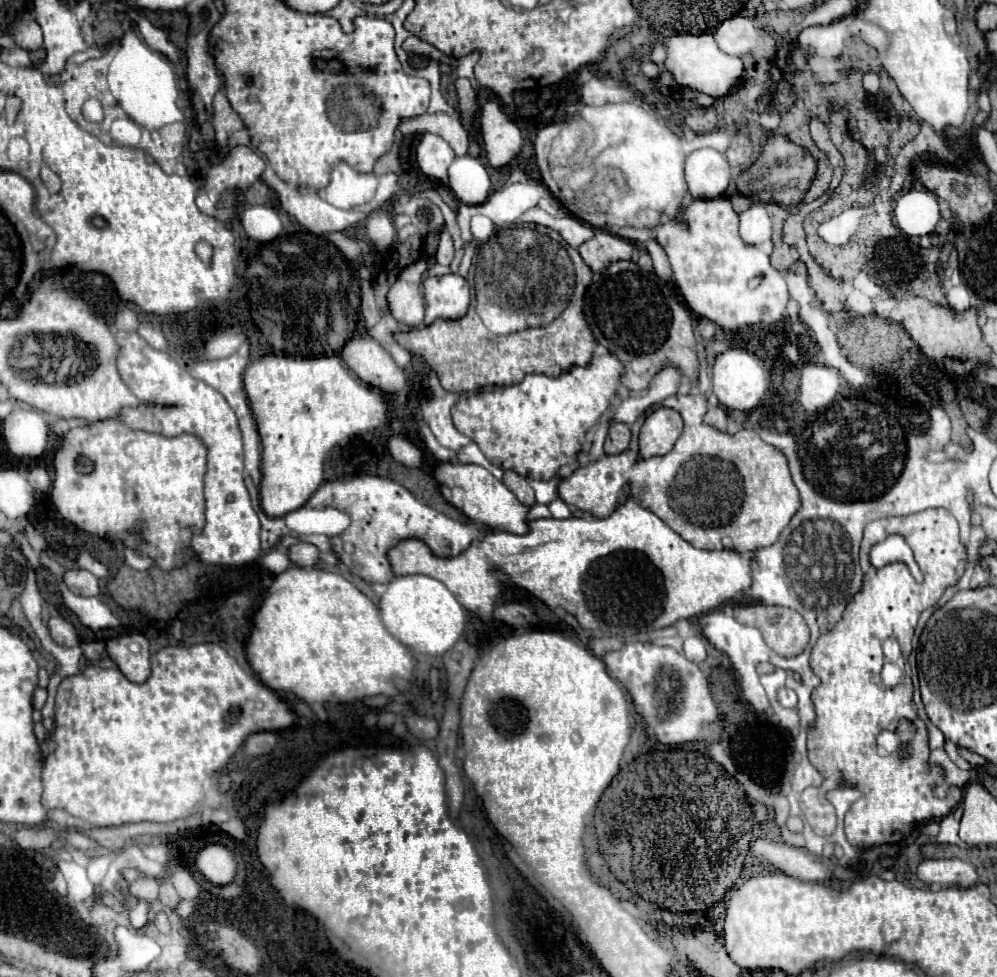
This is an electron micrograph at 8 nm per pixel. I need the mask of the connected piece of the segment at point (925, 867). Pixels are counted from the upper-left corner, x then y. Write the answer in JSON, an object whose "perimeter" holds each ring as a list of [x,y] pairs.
{"perimeter":[[[952,858],[952,860],[922,860],[916,874],[928,886],[940,884],[940,886],[970,888],[978,880],[974,866],[964,862],[964,860],[958,860],[958,858]]]}

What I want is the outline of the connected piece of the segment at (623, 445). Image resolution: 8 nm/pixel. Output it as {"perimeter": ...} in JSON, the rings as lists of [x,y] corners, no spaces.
{"perimeter":[[[612,422],[604,442],[606,454],[620,454],[628,448],[628,444],[630,444],[630,428],[622,422]]]}

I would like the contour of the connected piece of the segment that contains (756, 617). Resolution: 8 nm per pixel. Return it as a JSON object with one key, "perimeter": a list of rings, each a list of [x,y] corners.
{"perimeter":[[[734,606],[734,618],[756,626],[766,644],[780,656],[798,656],[810,638],[810,630],[806,620],[790,608],[782,606]]]}

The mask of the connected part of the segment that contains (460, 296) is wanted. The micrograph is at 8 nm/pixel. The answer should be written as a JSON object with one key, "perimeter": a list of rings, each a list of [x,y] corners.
{"perimeter":[[[458,274],[430,276],[424,282],[426,318],[424,324],[432,324],[436,318],[460,318],[468,310],[468,282]]]}

